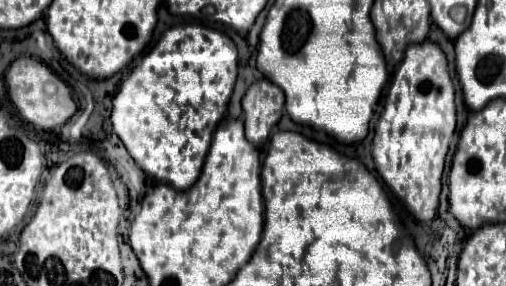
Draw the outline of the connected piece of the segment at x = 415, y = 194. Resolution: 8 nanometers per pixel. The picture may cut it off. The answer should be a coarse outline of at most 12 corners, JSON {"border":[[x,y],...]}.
{"border":[[439,45],[409,47],[373,137],[417,221],[439,207],[455,89]]}

